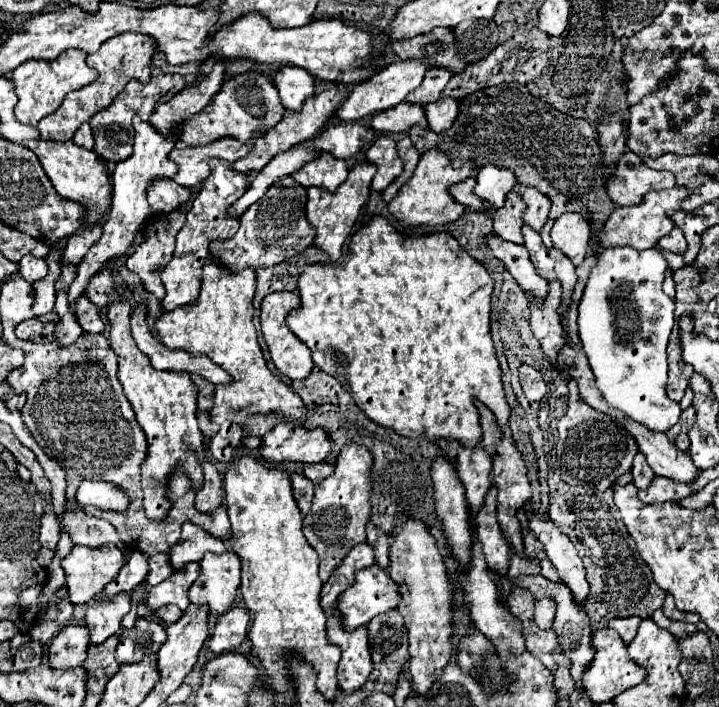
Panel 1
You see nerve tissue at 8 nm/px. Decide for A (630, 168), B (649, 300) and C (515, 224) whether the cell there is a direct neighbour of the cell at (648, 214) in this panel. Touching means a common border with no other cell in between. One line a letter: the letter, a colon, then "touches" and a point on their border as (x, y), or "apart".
A: touches (645, 194)
B: touches (629, 247)
C: apart

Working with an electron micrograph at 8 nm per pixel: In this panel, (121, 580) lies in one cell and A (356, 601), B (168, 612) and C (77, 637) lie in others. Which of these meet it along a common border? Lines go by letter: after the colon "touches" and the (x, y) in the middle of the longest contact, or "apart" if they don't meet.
A: apart
B: apart
C: apart

